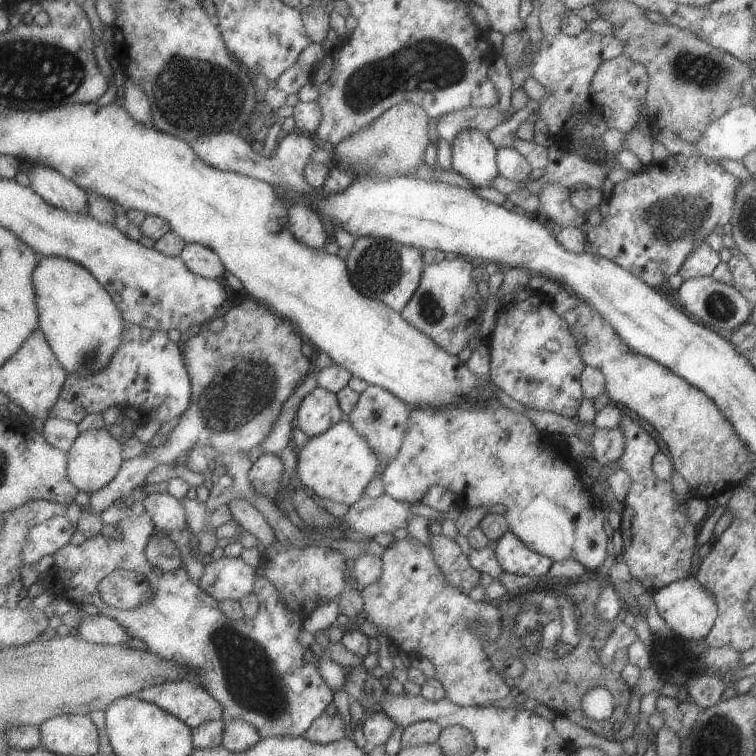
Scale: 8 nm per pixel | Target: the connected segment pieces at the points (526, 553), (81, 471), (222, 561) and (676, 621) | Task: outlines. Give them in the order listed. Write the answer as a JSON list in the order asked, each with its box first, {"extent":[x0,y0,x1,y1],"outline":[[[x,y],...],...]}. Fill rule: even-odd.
[{"extent":[495,531,553,580],"outline":[[[509,531],[499,538],[495,550],[499,567],[509,574],[527,576],[537,580],[540,576],[545,576],[553,564],[553,560],[531,551],[521,539],[515,538]]]},{"extent":[68,427,126,494],"outline":[[[105,427],[81,433],[81,436],[78,440],[75,440],[75,445],[68,453],[69,479],[79,488],[79,491],[93,494],[102,490],[107,484],[118,478],[125,462],[123,450],[126,444],[125,440],[117,440]]]},{"extent":[200,556,257,602],"outline":[[[223,556],[204,566],[200,586],[220,602],[241,600],[254,593],[257,572],[240,557]]]},{"extent":[651,576,717,641],"outline":[[[693,576],[671,582],[651,594],[659,617],[669,626],[674,635],[680,636],[683,641],[705,640],[717,617],[717,608],[711,592],[699,584]]]}]

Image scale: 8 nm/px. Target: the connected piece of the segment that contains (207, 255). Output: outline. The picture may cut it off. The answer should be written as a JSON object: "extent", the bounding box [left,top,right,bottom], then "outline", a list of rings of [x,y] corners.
{"extent":[181,243,226,279],"outline":[[[188,243],[181,254],[187,267],[207,279],[221,278],[226,267],[215,250],[200,243]]]}

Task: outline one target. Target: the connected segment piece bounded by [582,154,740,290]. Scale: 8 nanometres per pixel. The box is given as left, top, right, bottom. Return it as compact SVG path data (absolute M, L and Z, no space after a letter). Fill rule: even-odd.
M673 154L661 162L653 161L645 168L613 185L609 198L604 200L601 222L597 226L585 224L582 229L587 253L611 260L635 278L643 280L646 286L659 290L663 281L677 274L679 266L683 266L687 254L695 250L697 242L705 241L715 226L729 223L735 188L740 180L725 172L717 161L701 156Z

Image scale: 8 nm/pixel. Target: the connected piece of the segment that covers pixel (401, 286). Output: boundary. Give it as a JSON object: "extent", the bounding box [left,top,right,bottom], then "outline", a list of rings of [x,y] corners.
{"extent":[346,236,428,313],"outline":[[[379,236],[355,238],[346,261],[352,282],[363,295],[385,302],[399,313],[407,309],[407,304],[411,302],[411,298],[414,298],[414,295],[418,293],[423,272],[428,266],[424,252],[418,247],[406,246],[391,240],[391,238],[379,238]]]}

